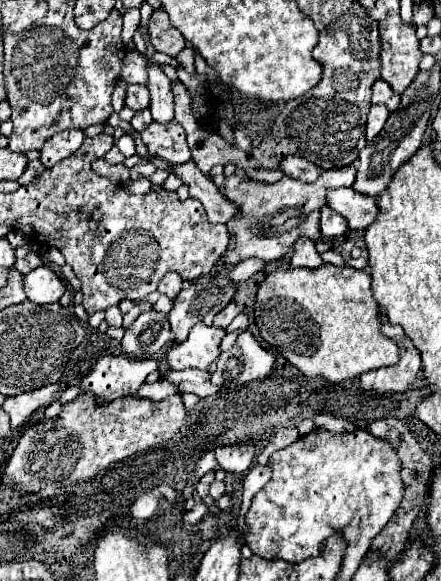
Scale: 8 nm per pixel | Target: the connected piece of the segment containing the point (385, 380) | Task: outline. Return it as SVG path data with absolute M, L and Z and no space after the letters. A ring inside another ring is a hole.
M381 315L381 333L397 343L401 351L401 359L395 365L363 373L359 377L361 385L365 391L377 391L377 393L405 391L421 369L421 355L413 345L413 341L405 335L405 331L397 325L389 325L385 315Z

